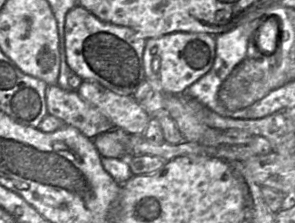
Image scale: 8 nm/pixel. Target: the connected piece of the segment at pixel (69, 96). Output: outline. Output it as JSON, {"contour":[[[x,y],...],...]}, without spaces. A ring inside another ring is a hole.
{"contour":[[[58,85],[46,90],[47,113],[75,127],[84,136],[93,139],[114,128],[96,107],[86,102],[76,91],[67,91]]]}

